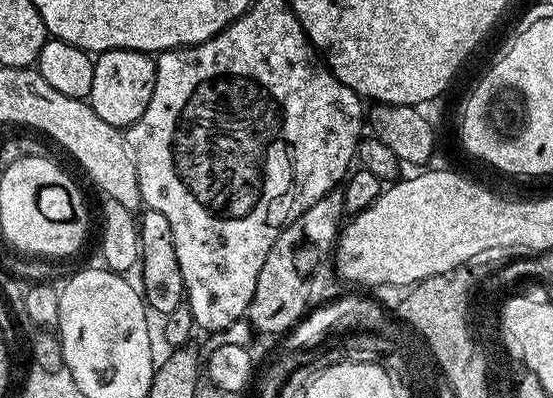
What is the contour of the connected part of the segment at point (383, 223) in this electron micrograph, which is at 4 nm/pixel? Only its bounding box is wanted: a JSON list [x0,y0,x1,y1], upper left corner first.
[333,169,496,289]

